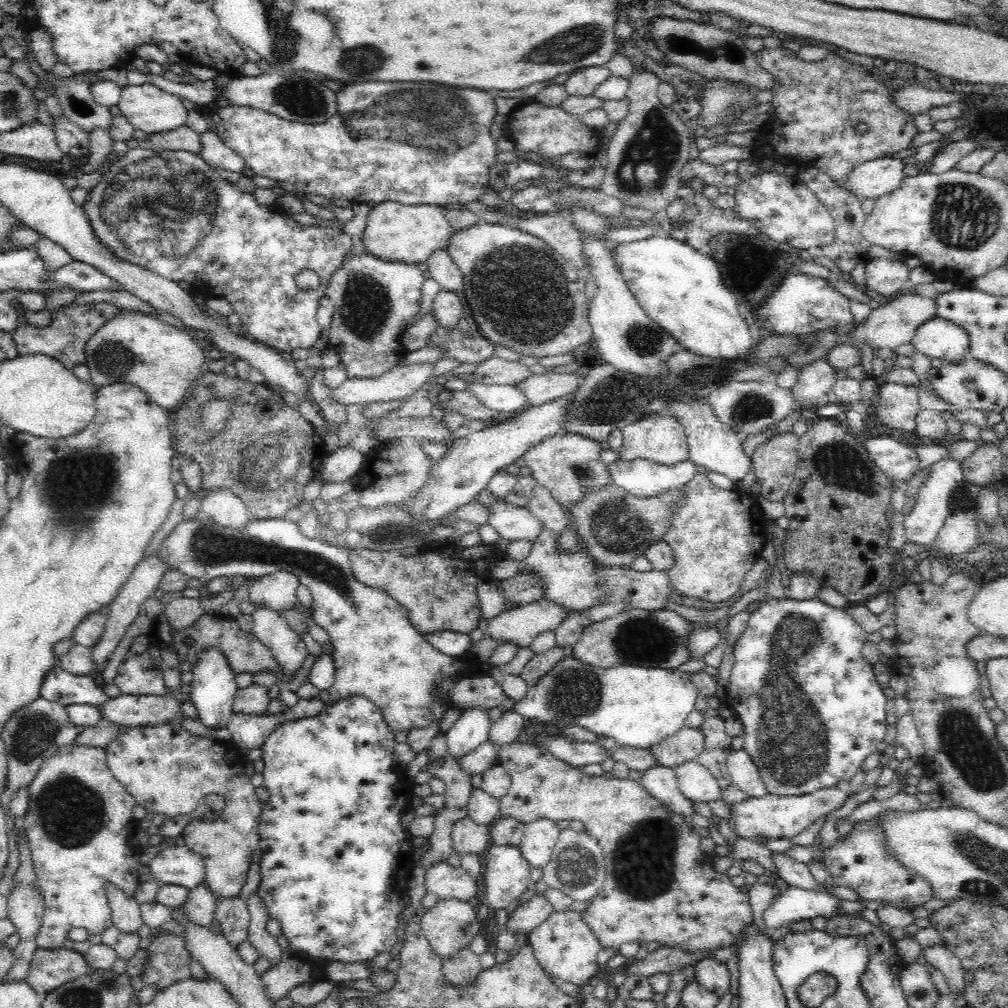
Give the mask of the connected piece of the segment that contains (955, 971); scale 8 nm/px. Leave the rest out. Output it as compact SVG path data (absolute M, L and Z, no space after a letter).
M943 942L924 948L922 955L933 968L944 974L952 997L956 994L964 994L964 969L962 969L960 959L950 952Z

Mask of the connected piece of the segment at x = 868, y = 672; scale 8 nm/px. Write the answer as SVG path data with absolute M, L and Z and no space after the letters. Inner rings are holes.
M788 596L785 599L769 599L760 603L757 610L754 610L748 618L744 632L738 636L733 645L734 665L731 671L729 689L726 693L726 704L734 710L734 716L742 722L744 727L743 749L752 757L754 764L760 771L760 776L770 794L784 796L800 796L814 792L820 788L836 787L839 782L850 780L856 772L861 770L862 763L866 756L870 756L883 741L887 730L886 701L882 686L876 681L874 667L864 660L861 649L869 635L864 632L847 612L846 608L835 608L821 602L817 597L807 600L791 600ZM804 696L812 704L804 704Z

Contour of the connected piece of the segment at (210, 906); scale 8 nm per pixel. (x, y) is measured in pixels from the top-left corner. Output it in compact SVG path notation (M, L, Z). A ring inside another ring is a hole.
M203 881L189 891L187 901L182 905L183 912L191 922L208 927L215 918L216 902L217 896Z

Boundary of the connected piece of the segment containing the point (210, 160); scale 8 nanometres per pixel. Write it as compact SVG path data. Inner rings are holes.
M206 131L200 136L201 152L199 156L212 168L228 172L244 173L244 159L227 148L214 132Z

